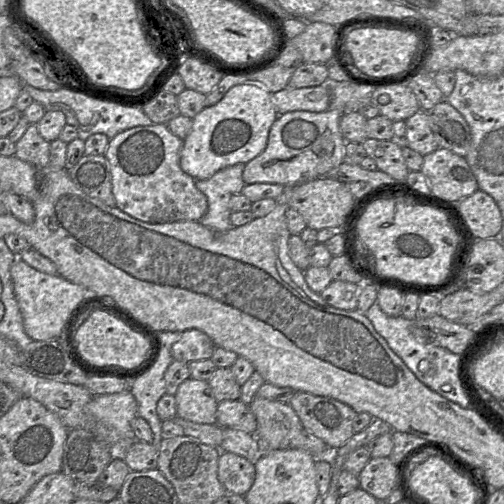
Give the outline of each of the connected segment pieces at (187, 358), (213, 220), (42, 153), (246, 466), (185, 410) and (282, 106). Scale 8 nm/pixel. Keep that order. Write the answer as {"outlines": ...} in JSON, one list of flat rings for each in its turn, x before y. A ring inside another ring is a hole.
{"outlines":[[[192,329,184,331,181,339,173,344,172,357,175,361,188,364,210,359,215,349,216,346,205,333]],[[238,163,219,170,209,179,195,180,196,187,207,198,207,211,199,222,218,233,232,228,230,199,241,194,245,185,242,173,246,163]],[[30,124,24,135,18,140,15,156,36,168,48,167,50,142,40,135,37,124]],[[221,452,218,460,218,479,227,494,244,496,255,480,254,460,231,452]],[[189,378,182,382,174,395,177,416,198,424,216,424,218,402,208,381]],[[326,84,305,88,292,88,287,85,271,94,278,115,296,110,323,112,330,105,330,90]]]}

